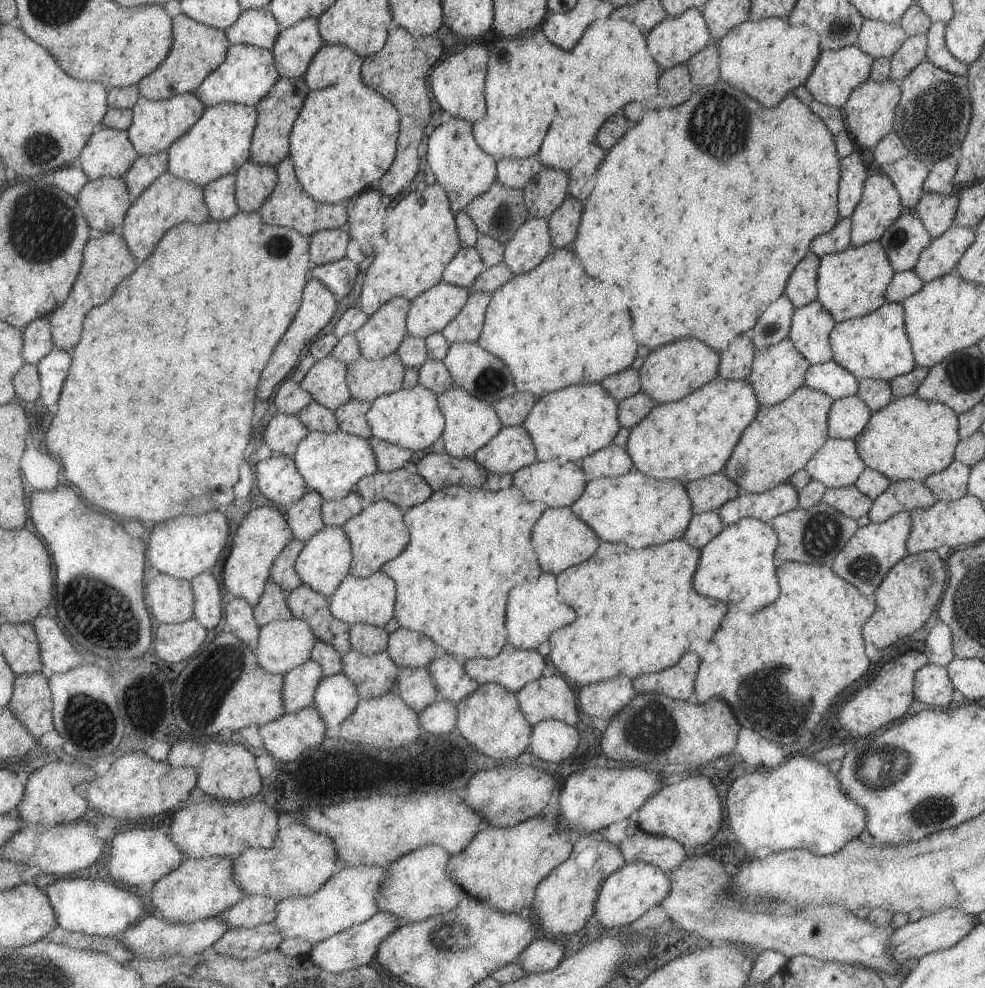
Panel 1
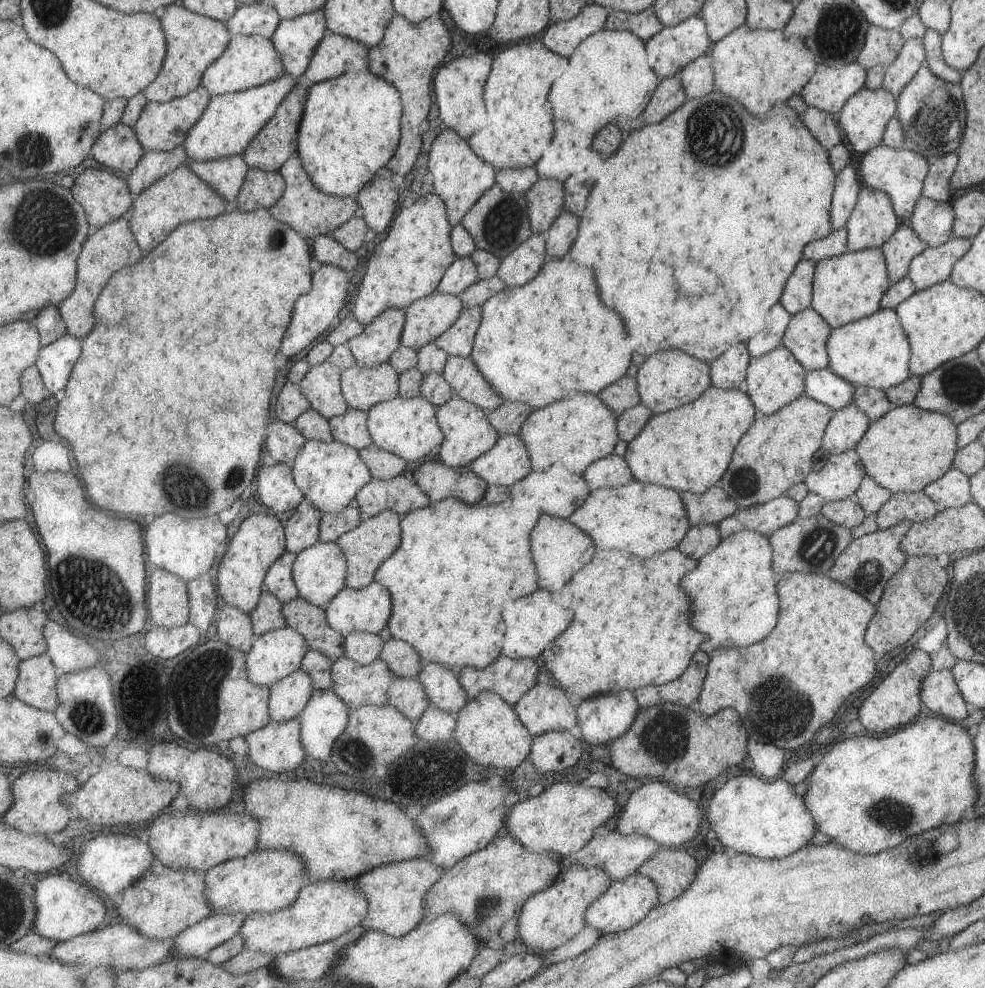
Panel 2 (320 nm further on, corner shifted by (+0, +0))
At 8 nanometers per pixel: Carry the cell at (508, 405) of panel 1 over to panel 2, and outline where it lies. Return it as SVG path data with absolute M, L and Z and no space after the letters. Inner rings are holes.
M503 401L497 408L486 413L488 423L498 435L518 435L523 421L533 410L527 403Z

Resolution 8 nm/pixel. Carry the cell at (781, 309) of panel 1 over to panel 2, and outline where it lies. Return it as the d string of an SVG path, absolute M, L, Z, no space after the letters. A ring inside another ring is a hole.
M777 301L765 315L763 328L746 342L748 354L760 357L782 344L782 338L790 314Z

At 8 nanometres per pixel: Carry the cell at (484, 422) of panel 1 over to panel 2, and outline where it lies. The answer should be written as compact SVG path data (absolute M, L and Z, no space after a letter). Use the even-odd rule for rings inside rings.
M455 394L436 409L436 421L441 429L443 440L439 445L437 458L451 468L469 466L480 454L487 452L498 439L498 434L488 423L486 411L478 406L465 402Z

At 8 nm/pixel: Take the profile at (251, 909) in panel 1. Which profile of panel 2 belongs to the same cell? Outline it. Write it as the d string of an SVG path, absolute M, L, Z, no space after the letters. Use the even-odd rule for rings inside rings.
M213 913L209 918L186 928L174 938L176 954L187 959L197 957L207 959L214 948L231 940L246 921L243 913L222 915Z

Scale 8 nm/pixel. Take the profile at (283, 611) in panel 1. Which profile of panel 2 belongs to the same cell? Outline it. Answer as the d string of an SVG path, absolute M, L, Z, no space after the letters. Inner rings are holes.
M264 589L259 606L252 612L252 623L257 636L288 627L283 612L284 604L271 591Z

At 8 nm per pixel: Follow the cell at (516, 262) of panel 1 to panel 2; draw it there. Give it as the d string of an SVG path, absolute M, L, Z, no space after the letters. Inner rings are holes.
M532 234L525 242L519 244L505 258L500 259L497 276L505 287L520 287L531 280L541 270L541 265L548 259L544 247L544 234Z

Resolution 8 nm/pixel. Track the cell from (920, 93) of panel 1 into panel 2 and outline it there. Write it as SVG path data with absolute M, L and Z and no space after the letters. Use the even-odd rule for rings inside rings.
M923 64L896 96L896 116L903 129L904 146L923 156L928 163L937 160L943 154L957 152L966 121L961 87L959 84L951 84L937 78Z

